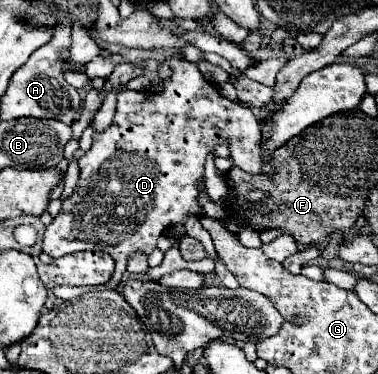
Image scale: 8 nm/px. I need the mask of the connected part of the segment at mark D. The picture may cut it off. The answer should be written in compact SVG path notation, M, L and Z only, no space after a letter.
M167 59L173 67L173 77L165 81L165 91L121 91L117 97L115 117L109 129L93 133L91 149L79 159L79 171L97 171L87 179L77 181L75 193L63 201L61 213L45 229L43 251L51 257L63 257L75 251L105 249L115 259L115 273L111 281L97 289L115 289L125 273L127 259L133 253L153 253L157 239L173 225L183 225L189 215L201 215L199 183L203 181L205 159L221 143L229 143L229 157L243 171L257 175L261 171L261 131L253 111L241 103L233 103L219 95L217 87L209 83L195 63L183 59Z

